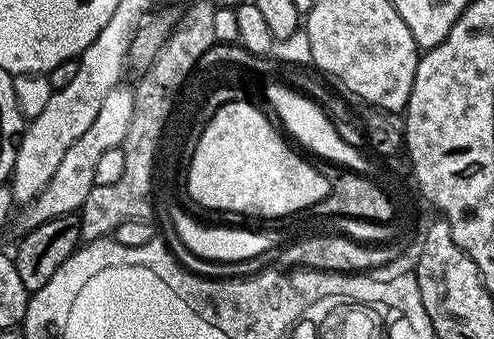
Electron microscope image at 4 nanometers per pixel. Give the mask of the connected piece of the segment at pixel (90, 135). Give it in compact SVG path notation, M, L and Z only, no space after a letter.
M119 85L114 88L108 97L104 97L104 105L100 105L100 114L96 121L92 121L92 126L64 153L64 161L60 161L60 166L56 168L56 173L52 173L43 183L42 192L31 201L26 207L26 212L22 215L23 228L39 227L41 223L52 221L61 215L73 215L81 212L84 201L88 193L92 193L95 187L96 164L100 162L100 156L108 153L108 149L121 147L128 137L128 125L132 125L132 113L134 112L133 90Z

